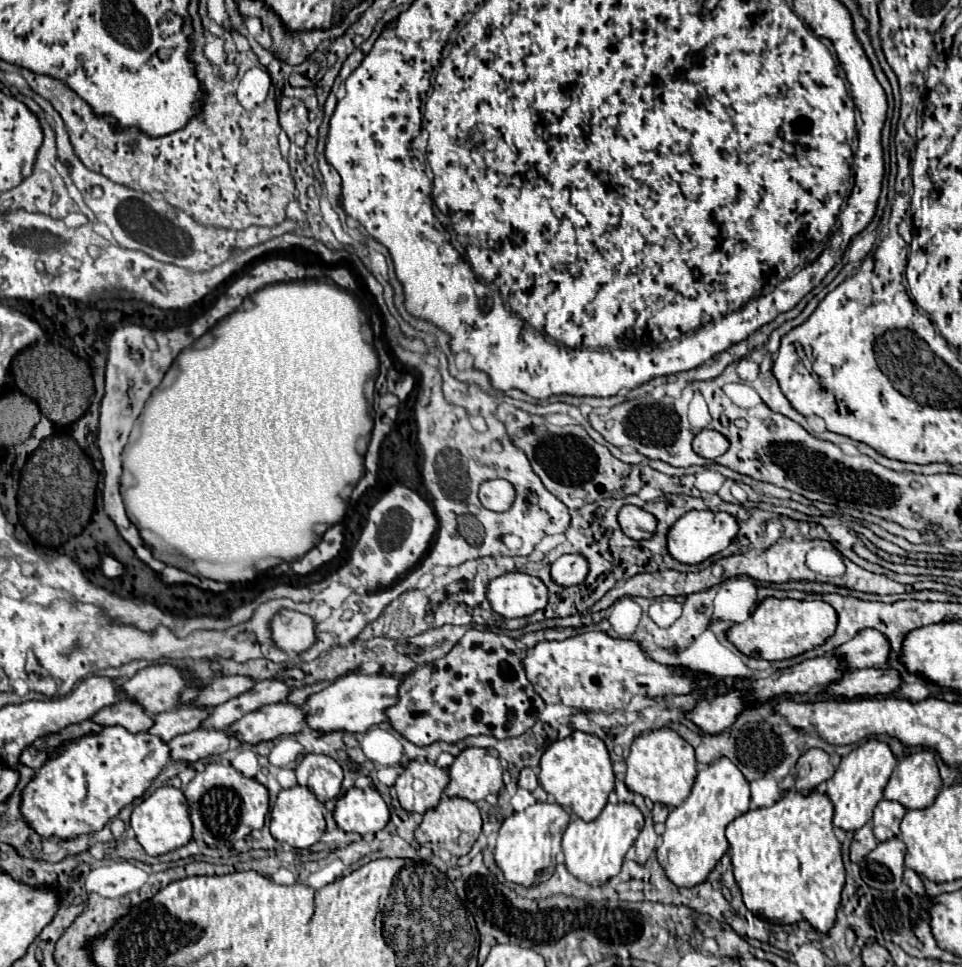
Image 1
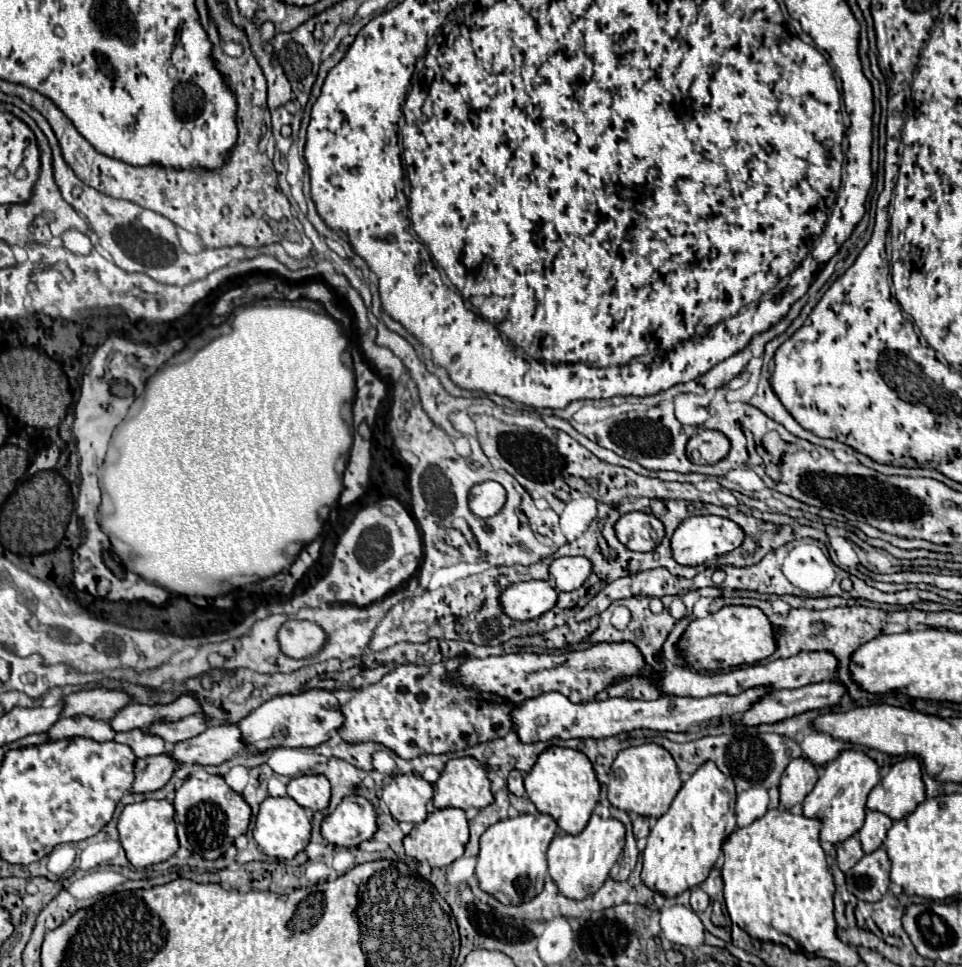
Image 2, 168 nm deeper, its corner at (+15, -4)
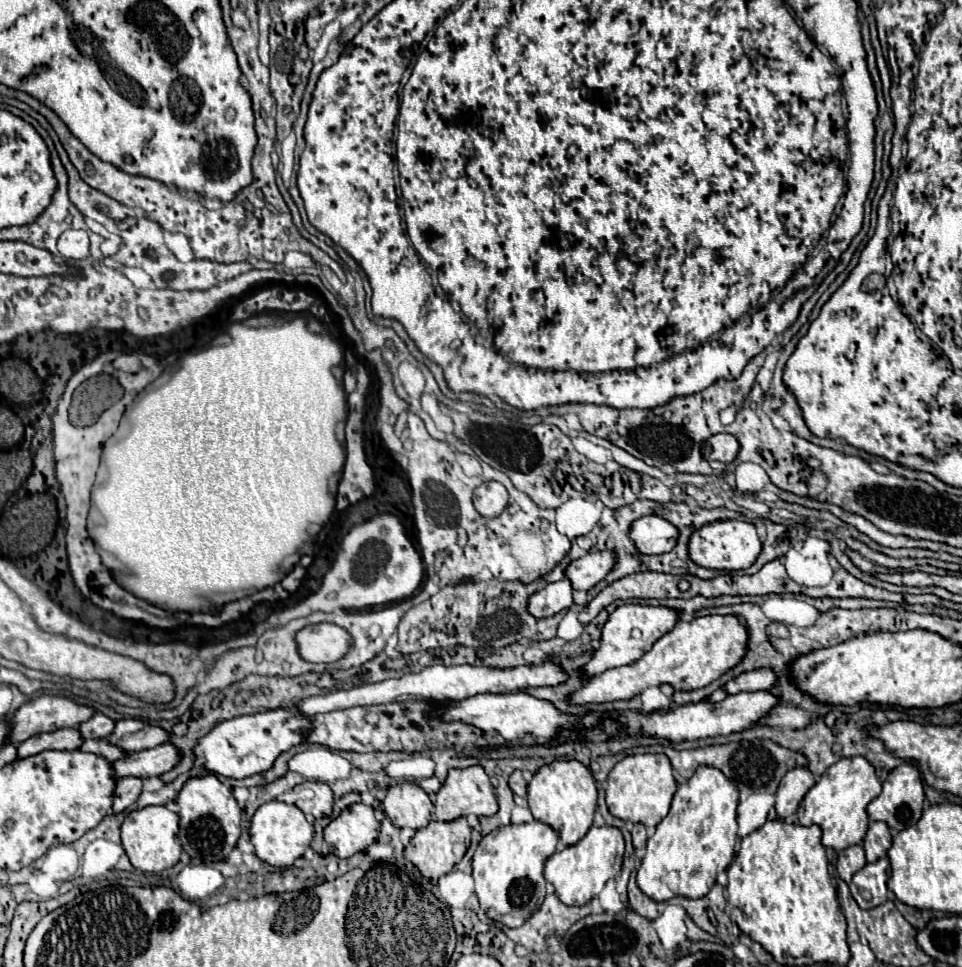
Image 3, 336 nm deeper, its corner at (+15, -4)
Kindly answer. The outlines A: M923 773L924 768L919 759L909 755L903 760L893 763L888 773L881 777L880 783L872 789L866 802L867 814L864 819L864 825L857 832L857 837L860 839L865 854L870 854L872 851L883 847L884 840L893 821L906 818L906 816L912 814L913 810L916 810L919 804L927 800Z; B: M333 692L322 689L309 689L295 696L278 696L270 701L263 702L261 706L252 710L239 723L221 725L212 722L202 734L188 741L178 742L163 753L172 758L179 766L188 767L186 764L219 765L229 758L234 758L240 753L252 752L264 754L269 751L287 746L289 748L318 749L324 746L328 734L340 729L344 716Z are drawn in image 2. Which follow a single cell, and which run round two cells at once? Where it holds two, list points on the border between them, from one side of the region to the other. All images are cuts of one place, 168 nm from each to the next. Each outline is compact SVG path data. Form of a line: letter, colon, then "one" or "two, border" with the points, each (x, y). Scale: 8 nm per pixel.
A: two, border (867, 811), (881, 811), (892, 821)
B: two, border (237, 723), (240, 734), (239, 739), (250, 751)

